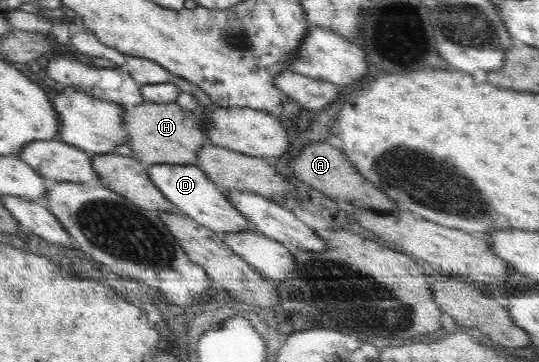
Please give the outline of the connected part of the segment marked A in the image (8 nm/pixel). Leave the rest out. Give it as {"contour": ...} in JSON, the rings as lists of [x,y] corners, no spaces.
{"contour":[[[327,142],[312,143],[312,145],[305,145],[302,147],[300,156],[295,157],[290,161],[290,169],[292,169],[293,175],[299,180],[302,180],[308,186],[312,186],[322,194],[327,195],[330,198],[339,197],[342,200],[349,202],[353,209],[366,209],[373,210],[375,212],[398,212],[398,205],[392,200],[386,193],[380,188],[374,186],[372,182],[366,180],[356,168],[352,167],[352,162],[348,160],[344,152],[341,149],[336,148]]]}

